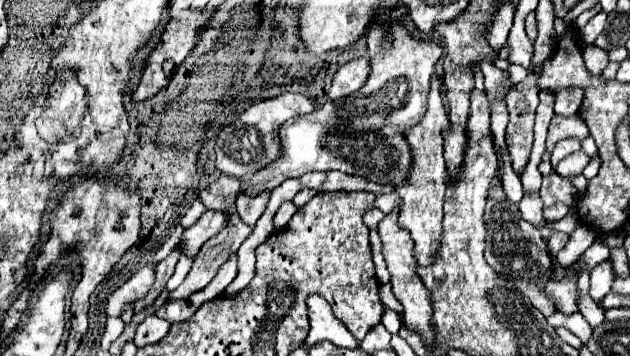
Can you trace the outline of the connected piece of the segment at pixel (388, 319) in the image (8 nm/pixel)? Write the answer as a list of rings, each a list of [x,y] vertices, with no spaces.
[[[387,308],[385,314],[382,315],[381,323],[391,334],[397,334],[399,328],[402,326],[401,314],[395,312],[395,310],[391,310],[391,308]]]

